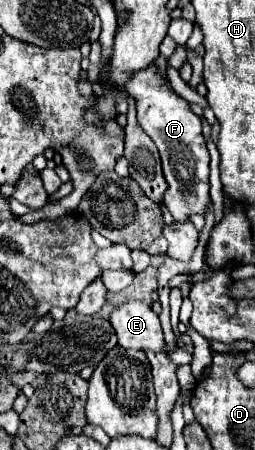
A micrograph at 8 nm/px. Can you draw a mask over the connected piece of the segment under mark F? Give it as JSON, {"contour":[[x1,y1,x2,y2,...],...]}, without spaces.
{"contour":[[154,63,142,71,134,71,134,75,124,83,124,91,136,101,138,123,160,151,164,177,168,181,168,191,164,195,168,211,172,211,174,219,188,219,192,213,204,215,210,189,210,153,202,137,200,119,190,111,188,101,174,93,170,81,158,73]]}

